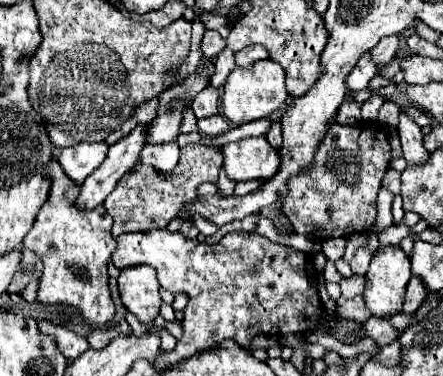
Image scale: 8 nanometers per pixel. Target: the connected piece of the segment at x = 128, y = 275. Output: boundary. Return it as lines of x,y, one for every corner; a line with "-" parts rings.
145,265
129,267
121,271
117,283
125,309
133,313
141,323
151,323
159,315
159,281
153,269

